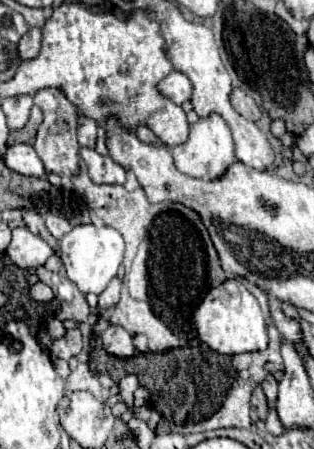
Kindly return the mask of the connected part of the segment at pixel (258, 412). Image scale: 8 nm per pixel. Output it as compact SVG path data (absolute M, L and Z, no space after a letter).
M257 386L253 390L251 396L251 416L254 420L265 420L267 418L267 400L265 400L265 394L261 390L261 386Z

